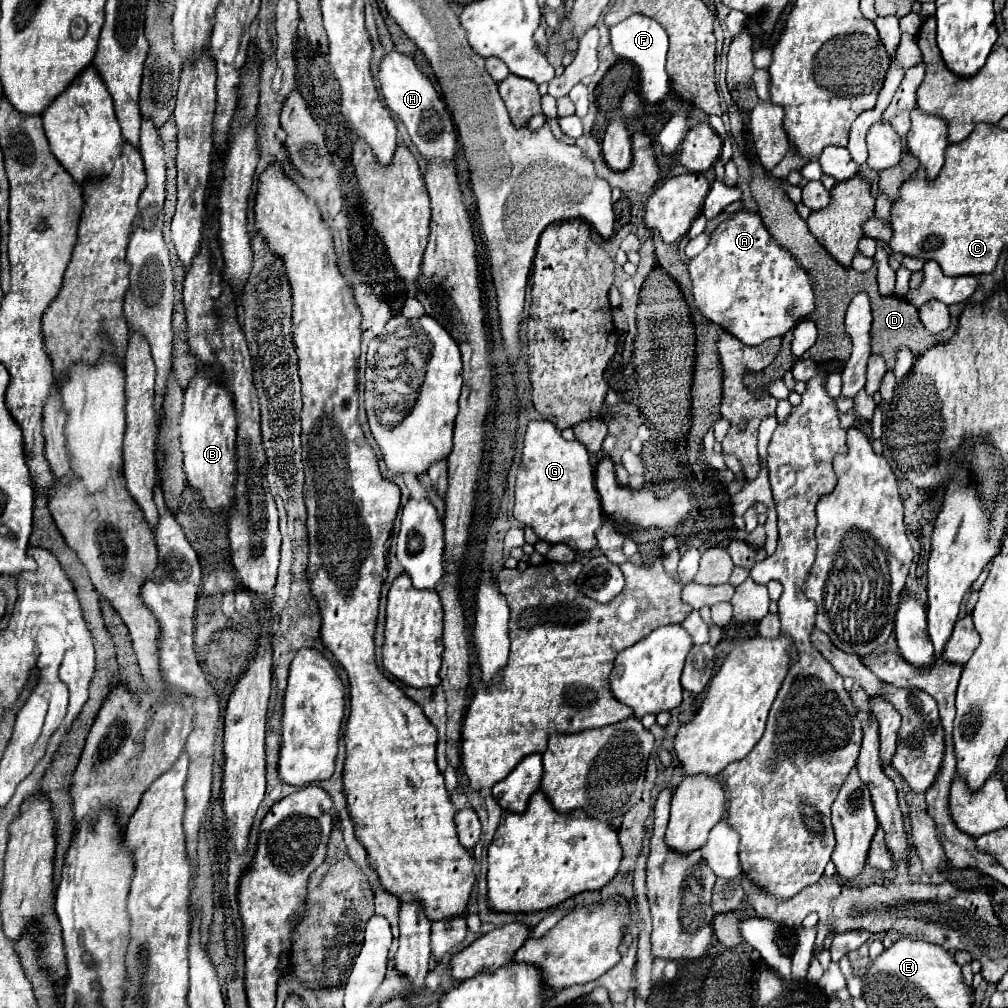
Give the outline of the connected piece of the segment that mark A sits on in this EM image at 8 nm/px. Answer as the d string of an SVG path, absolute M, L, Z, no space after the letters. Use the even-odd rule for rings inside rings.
M740 210L718 224L708 248L694 256L688 268L700 314L750 346L784 336L816 308L808 272L796 264L796 258L784 246L772 240L762 218L748 210Z

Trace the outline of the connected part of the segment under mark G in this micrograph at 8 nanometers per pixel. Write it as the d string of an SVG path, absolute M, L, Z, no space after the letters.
M532 420L524 440L524 458L516 478L514 518L530 526L548 544L566 544L572 550L592 550L594 532L604 524L600 496L594 486L594 470L584 444L564 440L550 420Z

